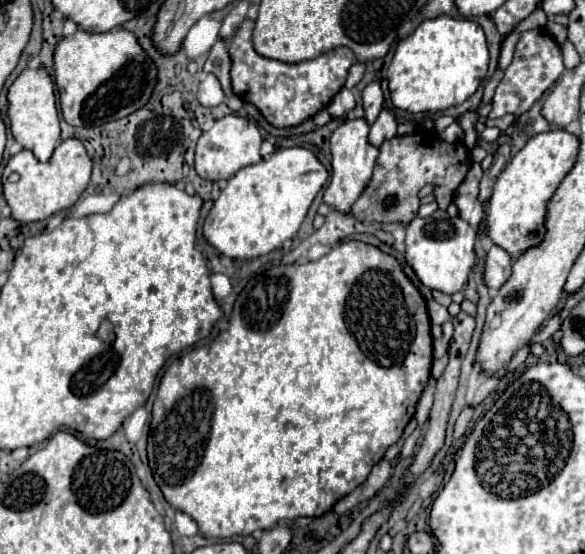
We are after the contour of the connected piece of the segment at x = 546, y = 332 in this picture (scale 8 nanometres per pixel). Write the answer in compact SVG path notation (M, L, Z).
M559 309L555 315L553 315L553 319L549 319L547 321L547 325L535 335L535 337L531 338L530 341L530 349L535 345L536 343L545 343L557 329L559 329L559 325L561 325L561 313L563 313L563 309Z

